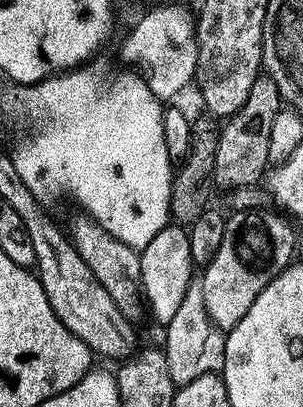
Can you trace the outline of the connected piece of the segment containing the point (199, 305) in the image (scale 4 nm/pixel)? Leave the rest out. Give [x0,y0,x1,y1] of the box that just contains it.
[161,284,227,387]

